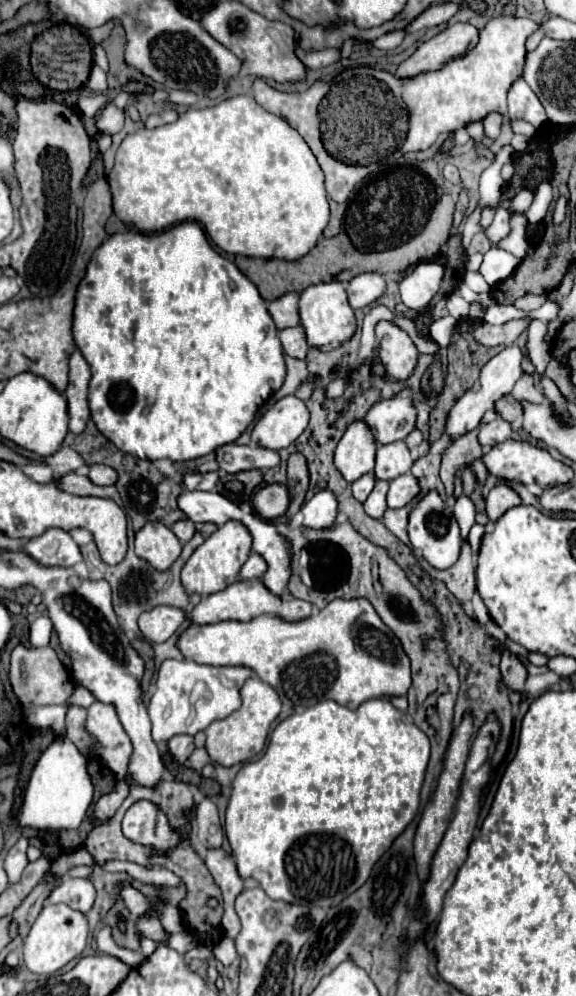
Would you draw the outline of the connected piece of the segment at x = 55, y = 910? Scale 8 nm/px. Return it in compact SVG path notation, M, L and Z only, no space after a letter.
M45 905L39 917L35 919L27 939L25 939L25 965L29 971L39 975L49 975L59 971L71 959L79 957L87 945L89 925L81 911L75 911L67 905Z

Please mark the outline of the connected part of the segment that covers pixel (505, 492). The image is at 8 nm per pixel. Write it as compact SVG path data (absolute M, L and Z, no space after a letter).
M505 483L495 485L487 497L489 521L495 523L495 519L499 519L499 515L505 515L511 507L517 507L517 505L521 505L521 499L509 485L505 485Z

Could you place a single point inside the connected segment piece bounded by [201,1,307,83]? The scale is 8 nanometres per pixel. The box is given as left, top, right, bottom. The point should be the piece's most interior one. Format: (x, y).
(266, 48)

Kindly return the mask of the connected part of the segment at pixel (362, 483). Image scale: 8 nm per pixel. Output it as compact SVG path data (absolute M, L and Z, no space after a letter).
M365 473L365 475L359 477L357 481L353 481L351 485L353 485L353 497L363 503L363 501L369 497L369 493L373 491L375 477L373 477L373 473Z

